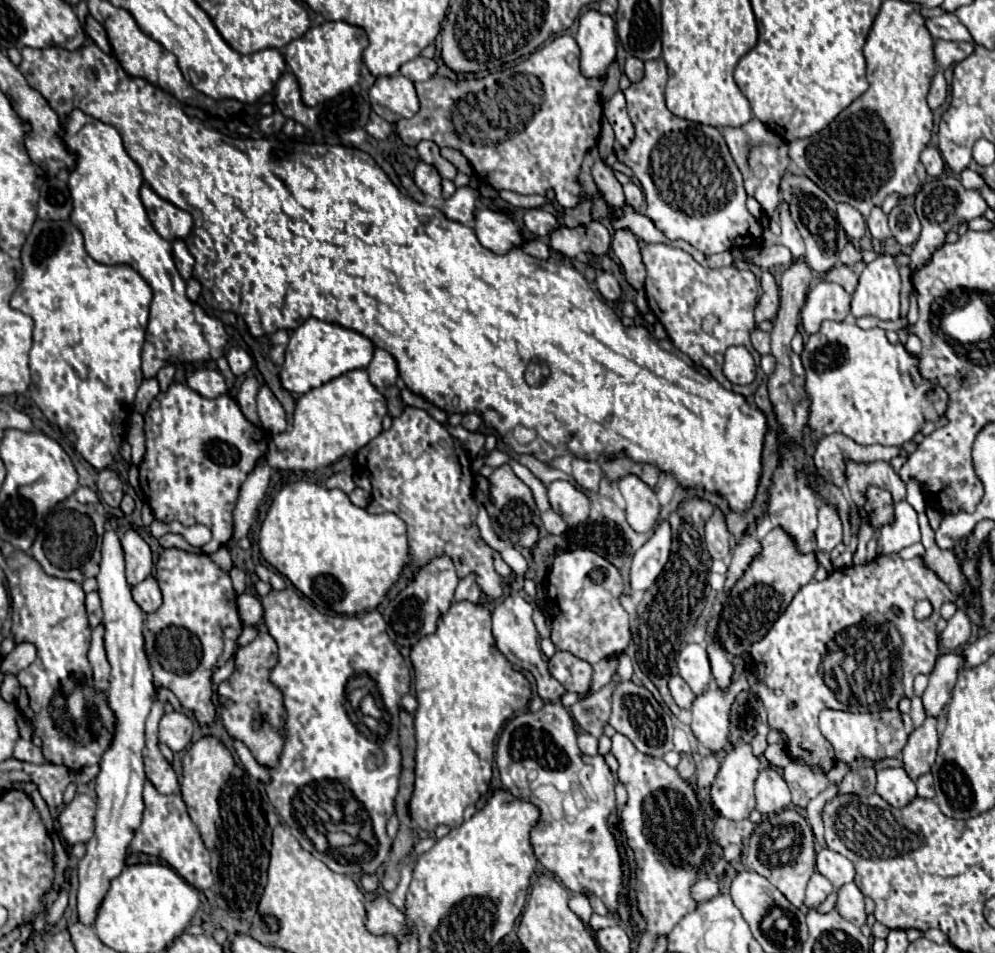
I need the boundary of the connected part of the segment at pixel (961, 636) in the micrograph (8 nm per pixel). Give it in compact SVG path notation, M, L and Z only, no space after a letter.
M965 607L957 609L957 613L947 621L947 629L941 633L941 643L949 651L957 651L961 645L967 643L971 635L971 619Z

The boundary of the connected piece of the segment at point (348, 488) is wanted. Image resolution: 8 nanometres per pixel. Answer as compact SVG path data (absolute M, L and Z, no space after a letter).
M333 473L333 475L327 479L327 487L329 487L329 489L337 487L337 489L341 489L343 493L349 495L349 493L355 489L355 483L353 483L353 477L349 477L347 473Z

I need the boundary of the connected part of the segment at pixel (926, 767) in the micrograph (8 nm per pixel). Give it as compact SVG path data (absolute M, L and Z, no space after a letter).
M927 717L921 727L917 727L903 749L903 763L909 777L915 781L919 775L925 775L931 771L931 765L935 761L939 747L939 735L937 735L937 719Z

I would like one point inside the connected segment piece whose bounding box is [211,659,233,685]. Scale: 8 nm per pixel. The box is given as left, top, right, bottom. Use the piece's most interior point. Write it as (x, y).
(222, 673)

